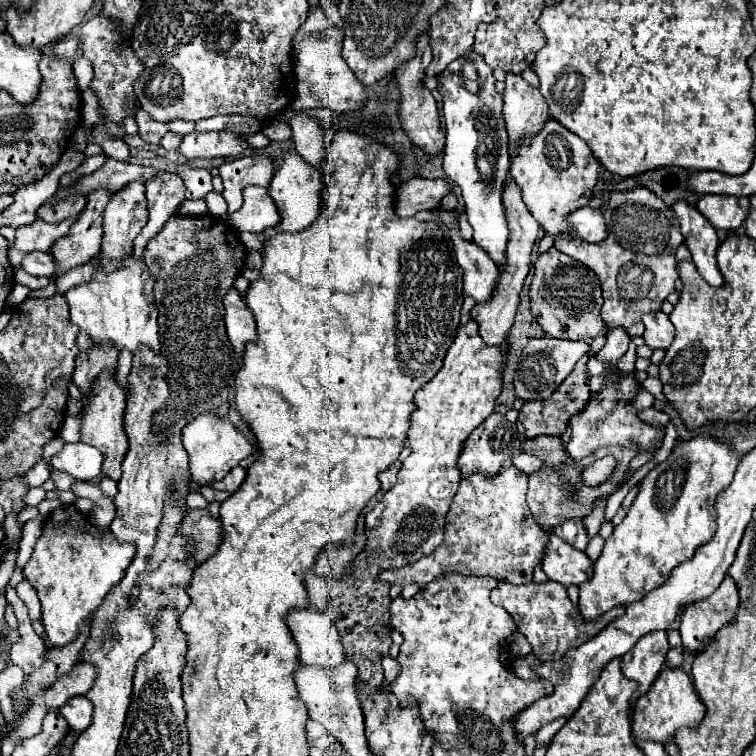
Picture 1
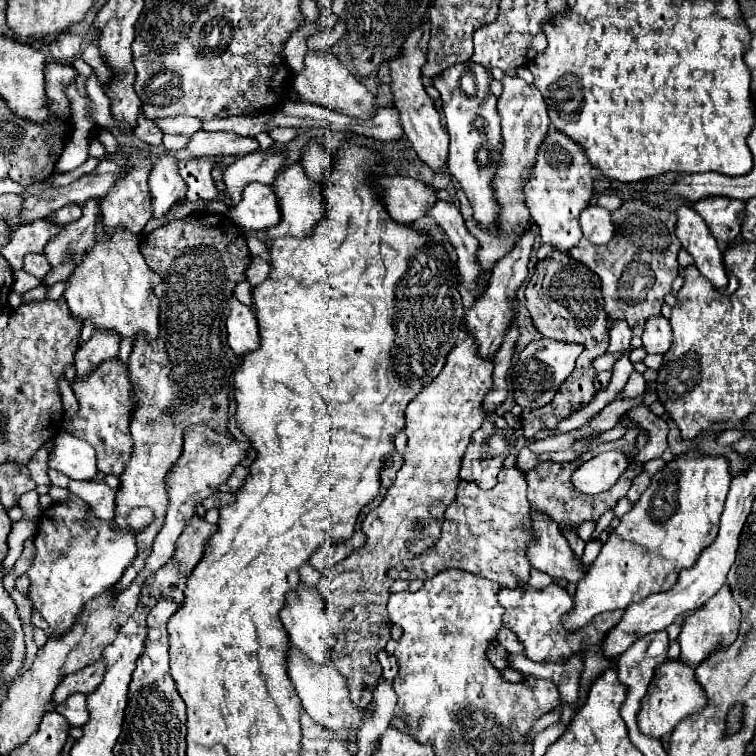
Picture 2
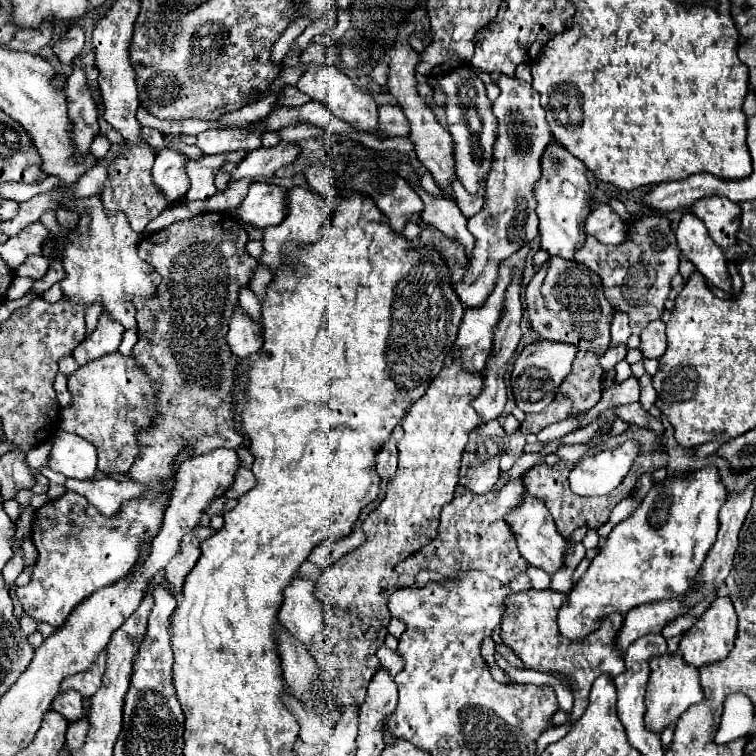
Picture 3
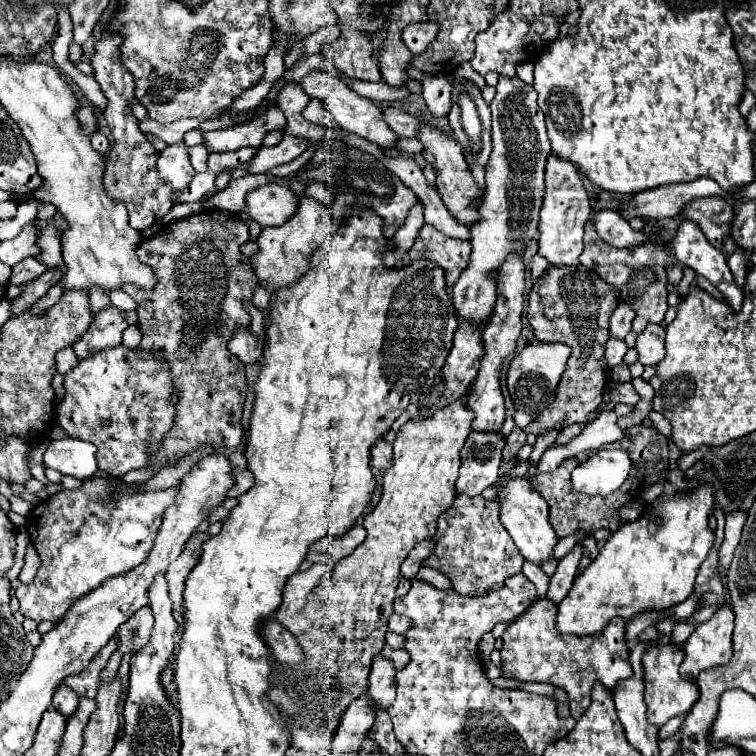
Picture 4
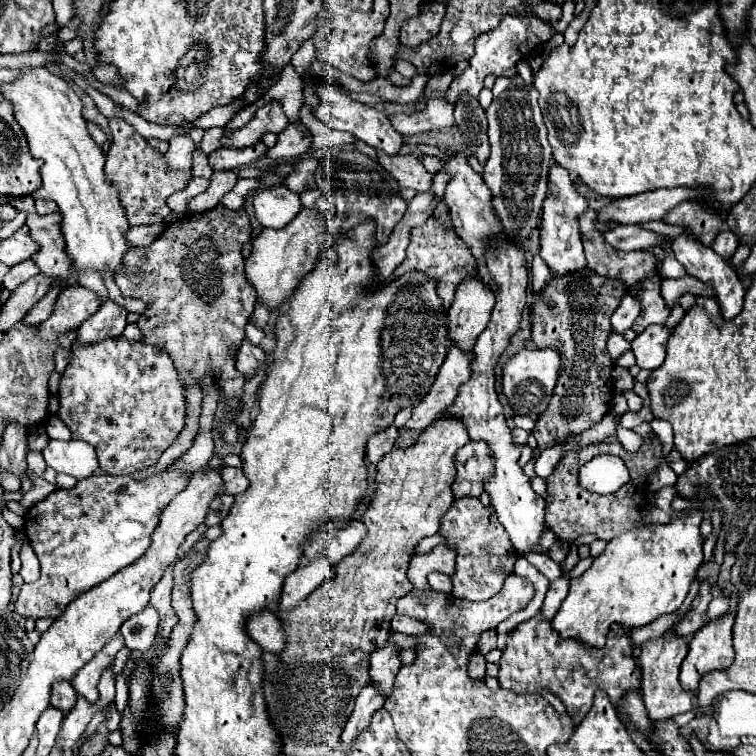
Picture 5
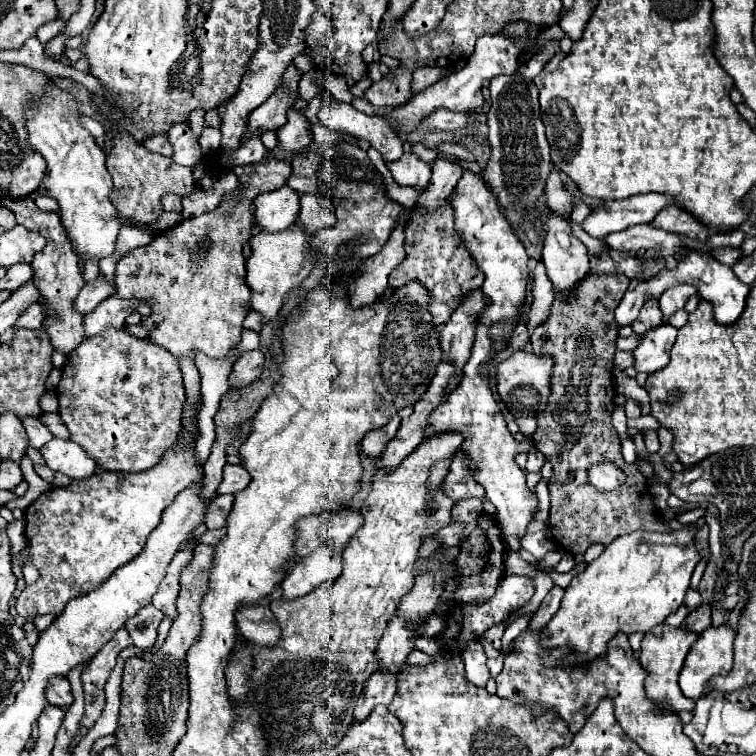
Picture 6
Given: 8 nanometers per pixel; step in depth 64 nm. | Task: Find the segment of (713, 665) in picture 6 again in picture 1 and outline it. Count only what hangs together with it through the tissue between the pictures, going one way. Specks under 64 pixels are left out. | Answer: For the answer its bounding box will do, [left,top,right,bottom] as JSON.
[680,578,740,654]

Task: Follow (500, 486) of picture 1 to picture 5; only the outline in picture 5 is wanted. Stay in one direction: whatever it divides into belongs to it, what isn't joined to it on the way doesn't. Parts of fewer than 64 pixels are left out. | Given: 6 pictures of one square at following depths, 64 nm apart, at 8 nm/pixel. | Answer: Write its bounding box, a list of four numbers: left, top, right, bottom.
[440,498,516,600]

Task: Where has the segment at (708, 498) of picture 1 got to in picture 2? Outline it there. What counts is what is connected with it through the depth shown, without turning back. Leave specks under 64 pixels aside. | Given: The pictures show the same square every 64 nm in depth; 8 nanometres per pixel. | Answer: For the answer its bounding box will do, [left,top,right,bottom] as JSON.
[562,450,730,632]

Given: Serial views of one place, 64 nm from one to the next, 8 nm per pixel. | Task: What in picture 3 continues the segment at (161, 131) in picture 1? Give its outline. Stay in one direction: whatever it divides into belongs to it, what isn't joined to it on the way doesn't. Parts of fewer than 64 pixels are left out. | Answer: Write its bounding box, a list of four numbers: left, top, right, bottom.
[142,128,164,150]

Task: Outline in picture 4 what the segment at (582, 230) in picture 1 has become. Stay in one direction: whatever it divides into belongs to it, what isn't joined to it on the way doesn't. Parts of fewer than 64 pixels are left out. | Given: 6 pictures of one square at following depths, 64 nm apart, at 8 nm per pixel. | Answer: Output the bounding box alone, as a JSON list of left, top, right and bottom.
[594,210,646,248]

